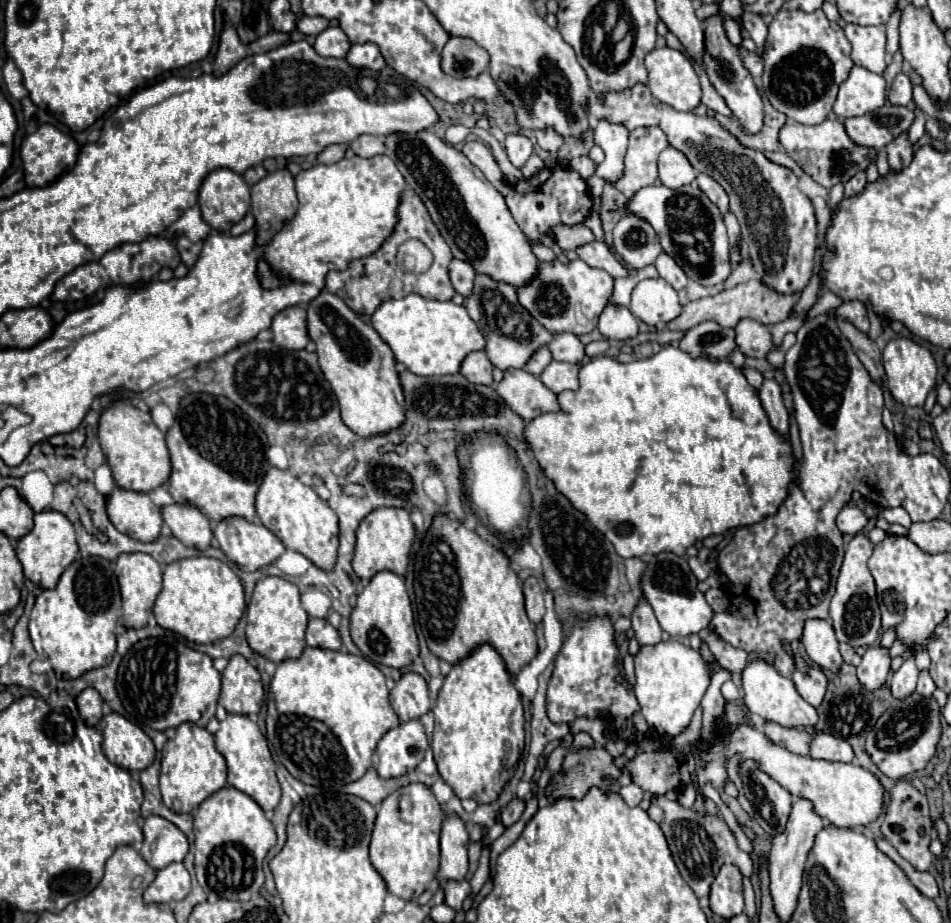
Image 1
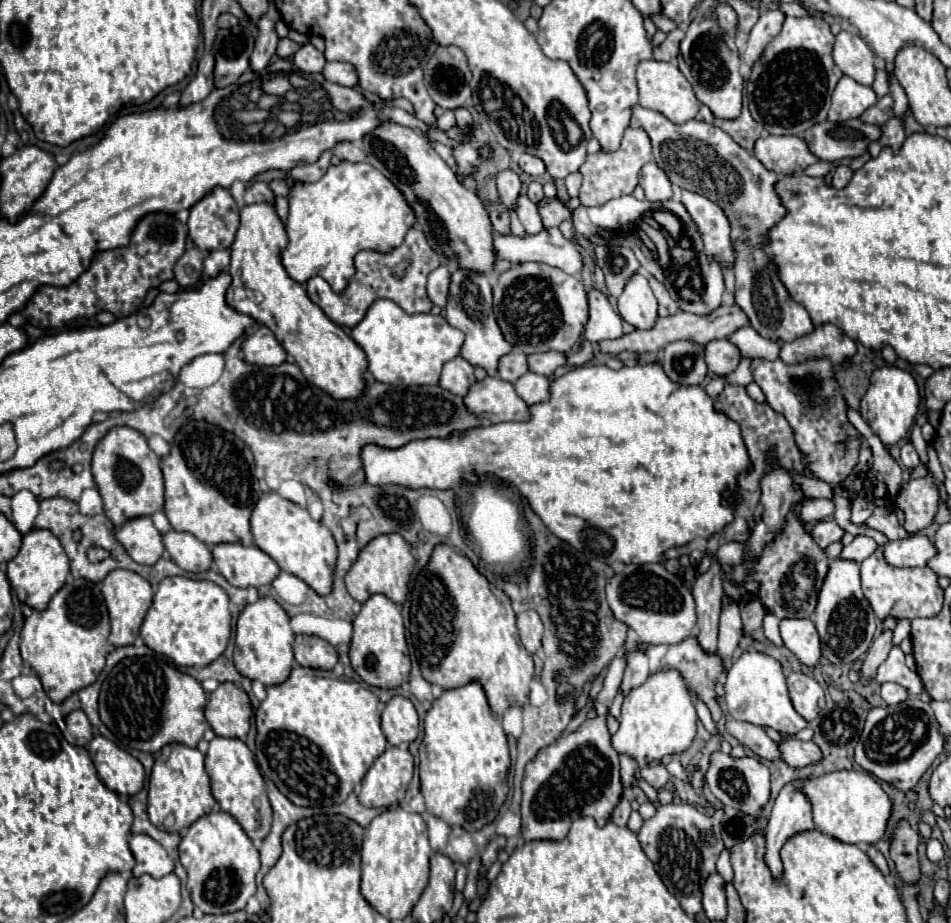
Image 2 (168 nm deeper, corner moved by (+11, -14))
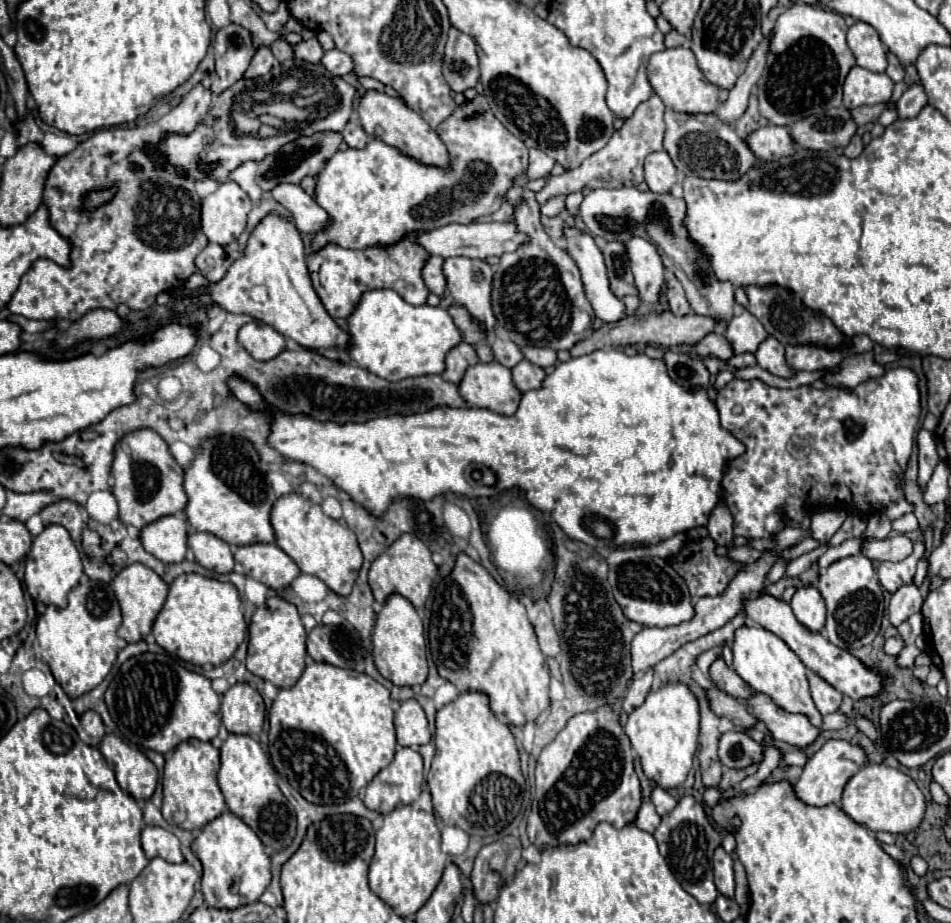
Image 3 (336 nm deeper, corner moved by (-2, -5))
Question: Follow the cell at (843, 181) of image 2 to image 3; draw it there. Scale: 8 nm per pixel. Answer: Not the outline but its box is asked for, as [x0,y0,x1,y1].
[844,133,862,157]

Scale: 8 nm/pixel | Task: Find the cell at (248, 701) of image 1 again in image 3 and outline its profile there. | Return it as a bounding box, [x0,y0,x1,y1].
[220,683,266,737]

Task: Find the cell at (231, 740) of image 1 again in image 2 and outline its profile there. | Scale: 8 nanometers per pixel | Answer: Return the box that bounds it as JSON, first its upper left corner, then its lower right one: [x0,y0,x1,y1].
[205,736,271,842]

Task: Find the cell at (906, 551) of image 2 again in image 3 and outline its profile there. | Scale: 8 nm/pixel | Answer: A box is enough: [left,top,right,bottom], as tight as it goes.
[860,535,912,561]

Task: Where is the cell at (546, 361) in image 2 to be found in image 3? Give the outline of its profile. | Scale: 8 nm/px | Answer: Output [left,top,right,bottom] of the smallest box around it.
[520,347,556,367]

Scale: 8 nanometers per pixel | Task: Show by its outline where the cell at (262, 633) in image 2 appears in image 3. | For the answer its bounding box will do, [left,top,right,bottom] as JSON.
[248,597,306,689]

